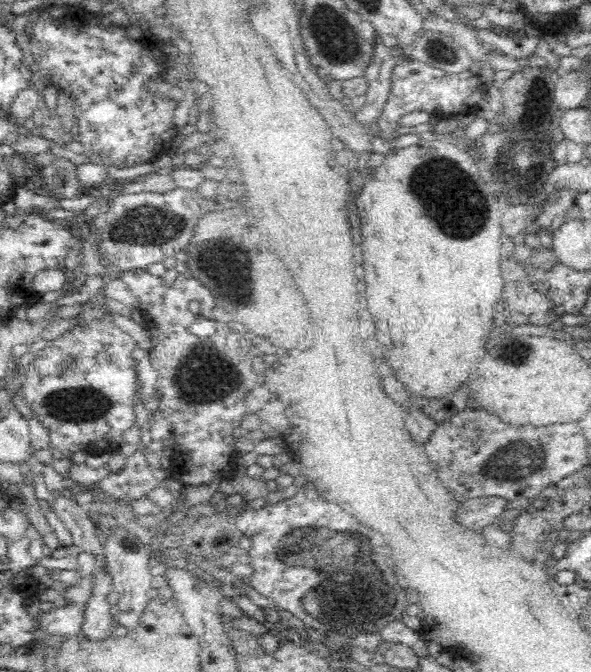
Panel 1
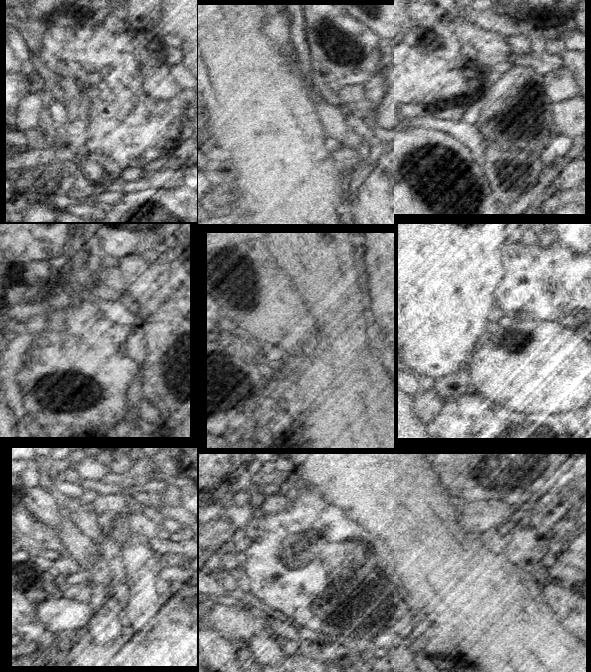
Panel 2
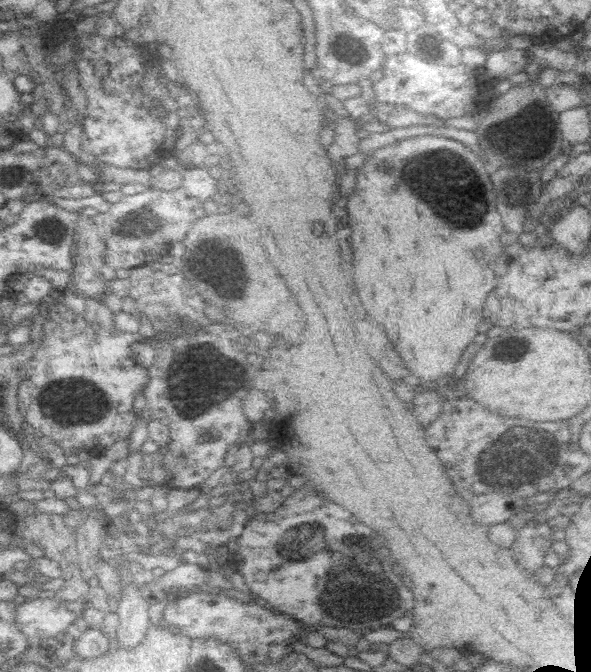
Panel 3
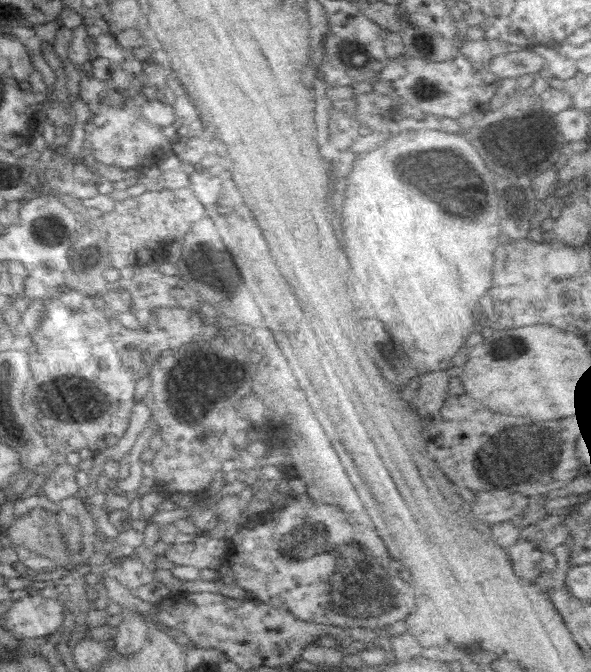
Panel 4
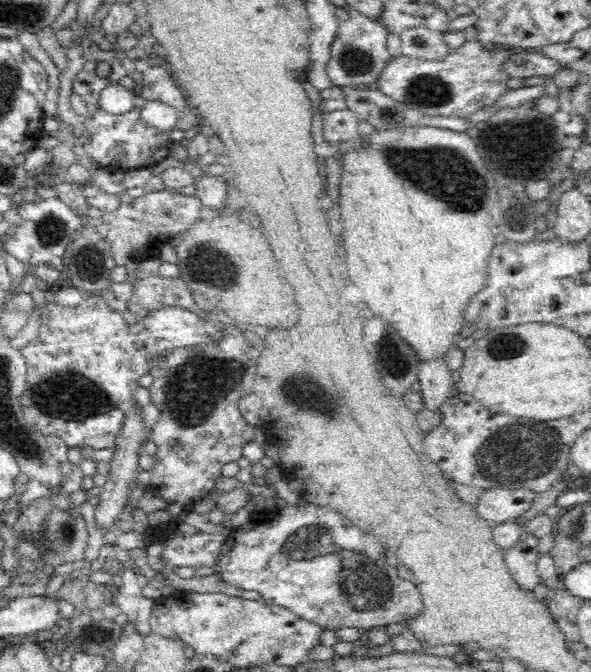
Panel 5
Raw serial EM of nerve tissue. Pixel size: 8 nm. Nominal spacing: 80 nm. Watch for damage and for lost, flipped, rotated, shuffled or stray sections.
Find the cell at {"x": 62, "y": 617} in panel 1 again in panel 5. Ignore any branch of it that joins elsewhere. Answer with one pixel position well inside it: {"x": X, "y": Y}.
{"x": 26, "y": 617}

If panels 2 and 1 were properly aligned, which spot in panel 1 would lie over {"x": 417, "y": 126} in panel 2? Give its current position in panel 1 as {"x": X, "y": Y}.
{"x": 423, "y": 136}

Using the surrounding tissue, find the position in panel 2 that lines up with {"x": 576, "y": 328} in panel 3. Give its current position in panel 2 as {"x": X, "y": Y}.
{"x": 579, "y": 318}

